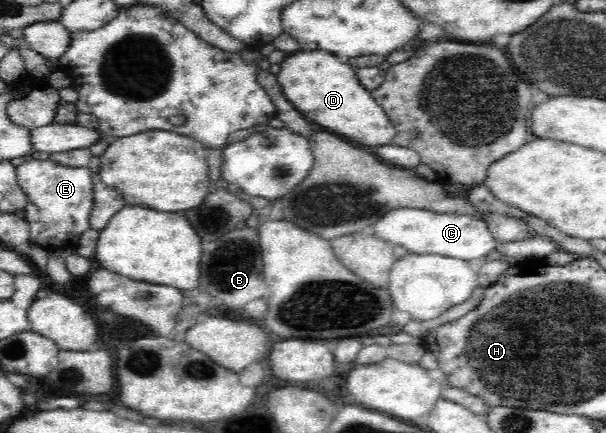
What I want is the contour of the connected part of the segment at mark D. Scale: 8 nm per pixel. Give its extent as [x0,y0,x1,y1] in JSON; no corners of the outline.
[276,51,397,148]

